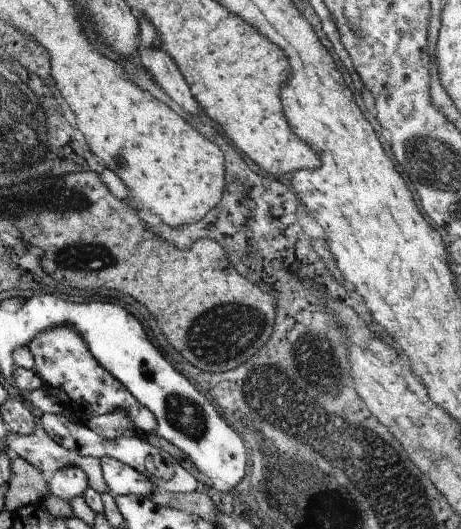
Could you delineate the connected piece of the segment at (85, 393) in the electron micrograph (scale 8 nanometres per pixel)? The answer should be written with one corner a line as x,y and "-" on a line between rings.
60,325
46,329
37,334
28,345
35,360
34,371
40,375
44,382
44,388
55,397
59,398
60,404
68,411
77,414
82,420
98,415
106,415
113,411
123,411
133,422
136,431
142,434
153,433
158,428
156,415
149,411
133,394
114,378
91,353
89,344
85,338
72,325

